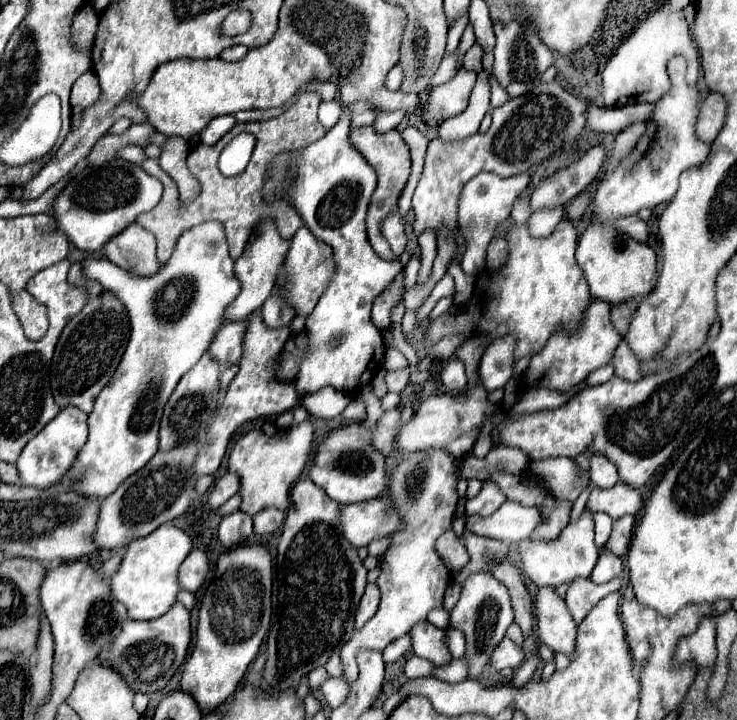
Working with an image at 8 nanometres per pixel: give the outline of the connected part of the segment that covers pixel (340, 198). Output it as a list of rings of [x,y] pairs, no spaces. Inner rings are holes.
[[[344,114],[338,124],[326,132],[314,144],[302,150],[282,154],[272,164],[266,184],[264,200],[272,204],[280,192],[280,182],[284,180],[284,168],[294,170],[294,178],[286,192],[280,196],[288,200],[294,210],[302,216],[310,232],[334,248],[336,264],[342,272],[334,274],[334,282],[318,300],[314,312],[306,320],[308,350],[304,362],[300,364],[298,376],[294,378],[298,394],[306,396],[324,386],[332,386],[342,392],[352,392],[366,380],[366,384],[378,374],[384,360],[384,340],[382,332],[372,324],[370,310],[374,298],[392,282],[392,278],[402,270],[400,262],[382,260],[374,254],[366,238],[366,210],[370,196],[376,188],[376,172],[364,162],[362,154],[354,150],[348,142],[350,116]]]

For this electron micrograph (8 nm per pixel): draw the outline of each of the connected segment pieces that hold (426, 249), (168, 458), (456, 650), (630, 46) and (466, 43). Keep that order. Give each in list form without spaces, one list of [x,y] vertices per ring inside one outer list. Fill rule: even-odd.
[[[426,230],[426,234],[422,232],[418,236],[418,244],[420,244],[420,250],[422,250],[422,268],[420,268],[420,274],[418,274],[418,284],[424,284],[430,278],[432,262],[436,258],[436,238],[430,230]]]
[[[186,442],[184,446],[176,446],[168,452],[156,452],[154,458],[136,474],[126,478],[114,494],[106,496],[100,504],[100,514],[94,530],[94,544],[98,548],[114,550],[124,548],[136,538],[144,538],[154,532],[160,524],[170,522],[182,516],[194,494],[196,476],[190,472],[190,466],[198,454],[200,442]]]
[[[450,628],[448,630],[448,638],[446,638],[446,642],[448,642],[448,648],[450,648],[450,652],[452,652],[452,658],[456,660],[456,658],[460,658],[460,656],[464,656],[464,634],[462,634],[462,630],[454,630],[454,628]]]
[[[666,8],[658,12],[658,26],[656,16],[654,20],[644,20],[640,28],[616,50],[616,54],[608,60],[602,72],[604,89],[604,106],[606,108],[618,108],[626,104],[640,104],[640,102],[656,102],[670,90],[670,78],[666,72],[666,64],[672,56],[682,54],[688,60],[688,72],[686,82],[690,86],[698,80],[700,70],[700,58],[694,44],[694,38],[690,34],[690,26],[686,24],[682,10],[680,12],[668,12]],[[692,50],[694,50],[694,70],[692,70]]]
[[[471,24],[466,26],[466,30],[464,30],[462,37],[460,39],[457,52],[460,62],[463,61],[463,57],[466,51],[468,51],[473,44],[476,42],[475,34],[473,31],[473,27]]]

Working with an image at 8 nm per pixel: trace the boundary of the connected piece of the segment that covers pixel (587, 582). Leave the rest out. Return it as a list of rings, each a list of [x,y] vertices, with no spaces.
[[[618,576],[606,584],[594,584],[590,578],[578,578],[574,584],[570,584],[566,592],[566,604],[576,624],[580,624],[586,614],[608,594],[620,590],[624,584],[624,578]]]

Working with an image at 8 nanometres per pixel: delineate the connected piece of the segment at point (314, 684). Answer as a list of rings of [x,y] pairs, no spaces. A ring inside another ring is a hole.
[[[326,668],[312,670],[312,672],[308,674],[308,680],[310,680],[310,690],[312,690],[312,692],[316,692],[316,690],[318,690],[318,686],[320,686],[326,678],[330,678],[330,676],[328,676],[328,672],[326,672]]]

